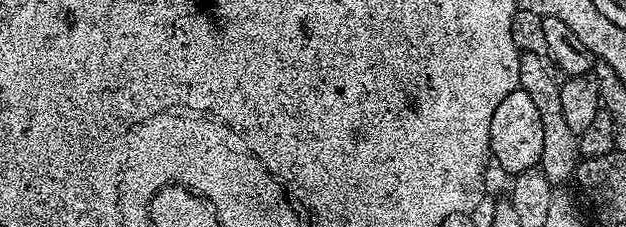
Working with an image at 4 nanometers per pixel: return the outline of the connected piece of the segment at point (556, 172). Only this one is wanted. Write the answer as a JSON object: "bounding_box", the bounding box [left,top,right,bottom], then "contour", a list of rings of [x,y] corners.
{"bounding_box":[519,53,580,186],"contour":[[[522,53],[519,58],[519,87],[533,98],[537,106],[537,114],[541,114],[541,126],[545,134],[545,142],[541,142],[541,158],[538,167],[549,178],[553,186],[563,186],[575,175],[575,168],[580,162],[579,138],[565,119],[565,109],[561,107],[560,81],[555,80],[556,73],[549,67],[548,61],[537,54]]]}

